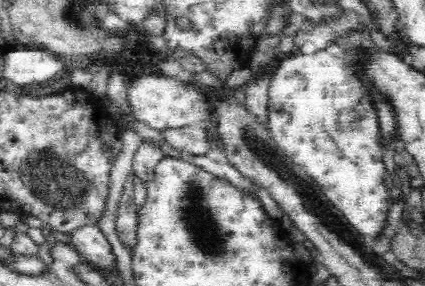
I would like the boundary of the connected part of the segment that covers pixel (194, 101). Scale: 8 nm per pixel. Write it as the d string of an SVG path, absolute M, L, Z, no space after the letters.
M147 74L143 78L127 83L125 89L125 105L134 120L149 125L151 129L165 129L165 127L185 127L201 123L210 115L210 108L206 104L202 93L189 86L185 86L174 78Z

